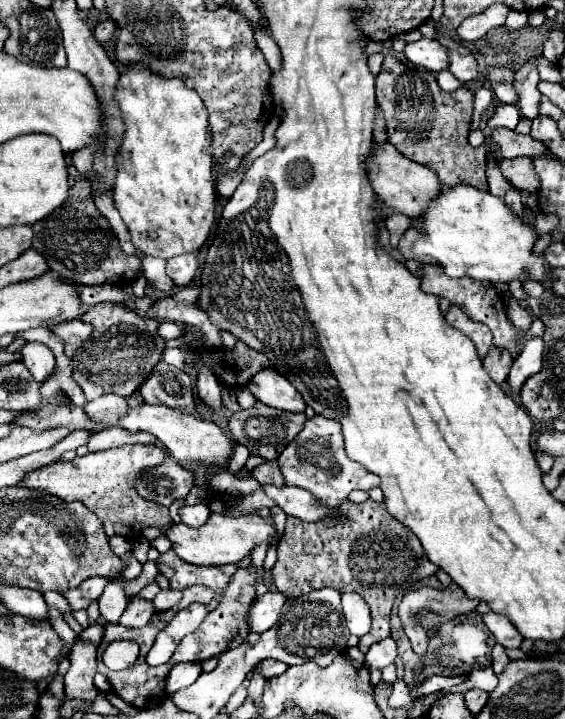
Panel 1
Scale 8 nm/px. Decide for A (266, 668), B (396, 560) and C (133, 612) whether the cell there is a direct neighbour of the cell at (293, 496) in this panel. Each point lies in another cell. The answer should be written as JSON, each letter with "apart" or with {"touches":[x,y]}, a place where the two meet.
{"A":"apart","B":{"touches":[311,521]},"C":"apart"}

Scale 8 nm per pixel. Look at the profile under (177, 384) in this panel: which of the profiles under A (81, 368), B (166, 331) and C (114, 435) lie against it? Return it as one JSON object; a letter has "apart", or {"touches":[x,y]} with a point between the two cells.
{"A":{"touches":[150,375]},"B":"apart","C":"apart"}

